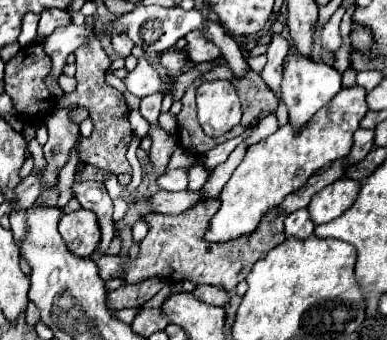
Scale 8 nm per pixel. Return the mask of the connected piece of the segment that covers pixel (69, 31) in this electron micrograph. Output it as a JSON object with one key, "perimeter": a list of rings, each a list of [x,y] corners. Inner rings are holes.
{"perimeter":[[[69,24],[69,26],[63,26],[63,28],[57,28],[55,32],[51,32],[49,36],[45,38],[39,38],[37,42],[41,42],[43,50],[51,56],[53,60],[53,70],[49,74],[49,90],[55,98],[61,98],[63,96],[63,90],[59,88],[57,80],[63,72],[63,66],[65,66],[65,60],[71,52],[75,52],[81,44],[85,44],[89,30],[85,26],[75,26],[75,24]]]}

